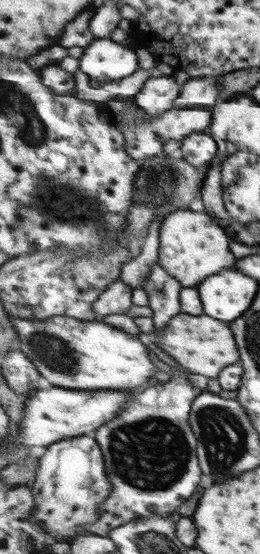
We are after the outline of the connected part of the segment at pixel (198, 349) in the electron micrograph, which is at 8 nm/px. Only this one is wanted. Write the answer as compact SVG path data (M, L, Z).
M180 312L160 330L155 341L166 354L190 372L207 378L218 378L224 368L234 365L241 358L239 345L228 323L212 319L206 314L196 316Z

